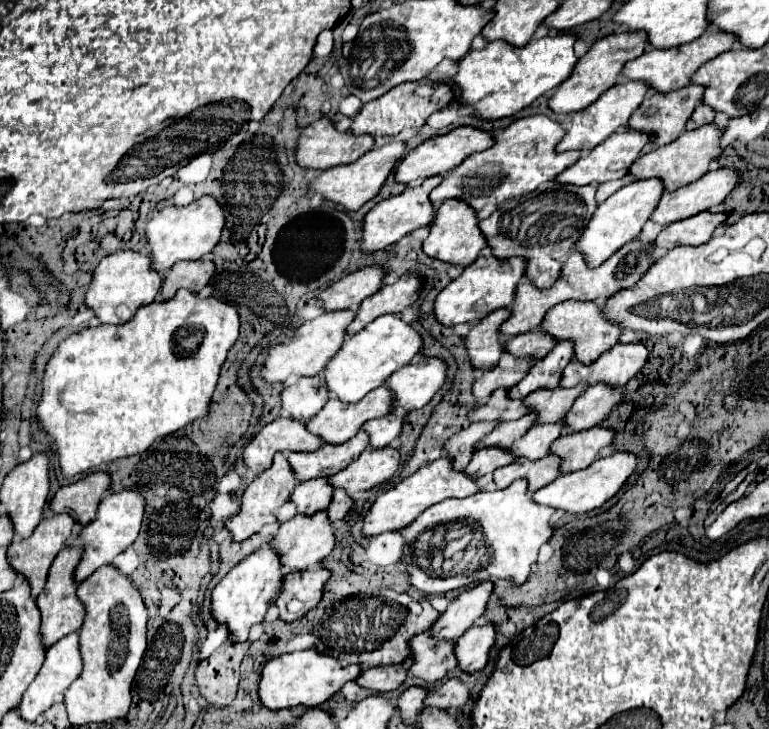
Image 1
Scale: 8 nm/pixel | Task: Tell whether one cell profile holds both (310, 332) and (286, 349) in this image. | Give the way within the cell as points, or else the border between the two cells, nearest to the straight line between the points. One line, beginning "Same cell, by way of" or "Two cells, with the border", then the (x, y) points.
Same cell, by way of (300, 344)

